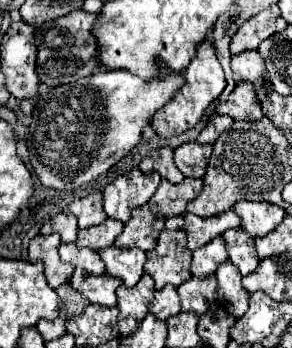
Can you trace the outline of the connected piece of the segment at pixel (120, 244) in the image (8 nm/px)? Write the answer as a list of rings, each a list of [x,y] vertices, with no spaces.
[[[144,204],[144,208],[136,208],[136,212],[132,212],[132,220],[124,226],[122,234],[116,238],[114,246],[116,248],[140,248],[144,252],[156,248],[158,242],[158,234],[164,228],[164,218],[156,218],[148,206]]]

